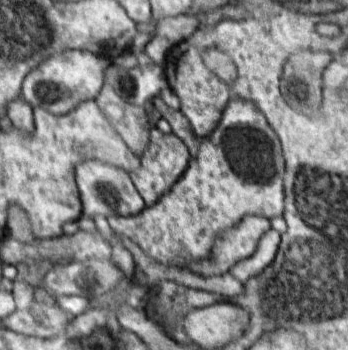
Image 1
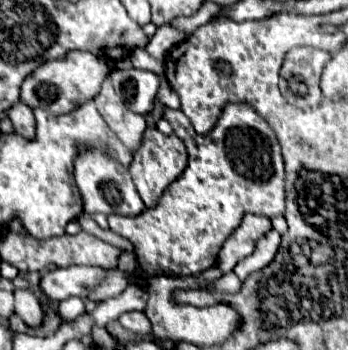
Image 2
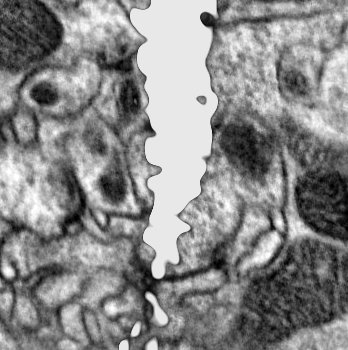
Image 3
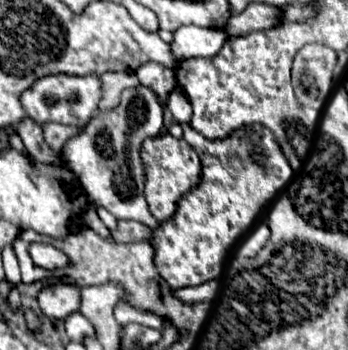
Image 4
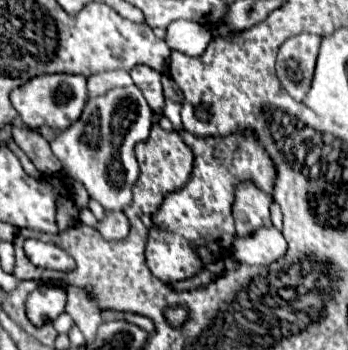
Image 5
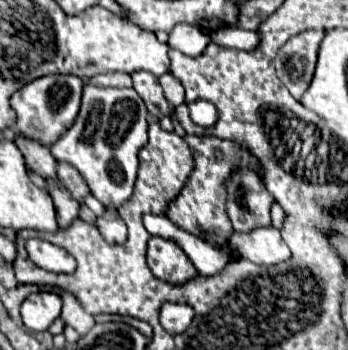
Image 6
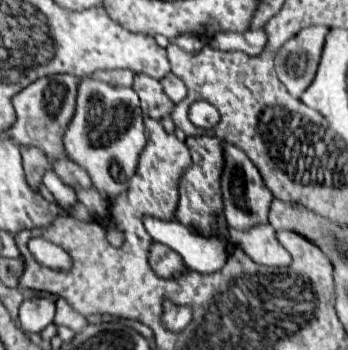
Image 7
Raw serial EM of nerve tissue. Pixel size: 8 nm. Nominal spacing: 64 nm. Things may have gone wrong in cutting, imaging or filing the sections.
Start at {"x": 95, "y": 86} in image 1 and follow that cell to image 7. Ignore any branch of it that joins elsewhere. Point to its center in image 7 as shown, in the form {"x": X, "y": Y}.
{"x": 43, "y": 110}

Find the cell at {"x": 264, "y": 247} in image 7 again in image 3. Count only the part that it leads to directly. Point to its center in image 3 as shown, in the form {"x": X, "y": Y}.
{"x": 263, "y": 254}

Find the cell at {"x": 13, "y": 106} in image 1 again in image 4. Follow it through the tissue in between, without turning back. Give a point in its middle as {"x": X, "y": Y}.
{"x": 32, "y": 135}

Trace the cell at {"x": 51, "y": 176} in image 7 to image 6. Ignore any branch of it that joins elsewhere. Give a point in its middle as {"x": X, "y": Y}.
{"x": 67, "y": 208}

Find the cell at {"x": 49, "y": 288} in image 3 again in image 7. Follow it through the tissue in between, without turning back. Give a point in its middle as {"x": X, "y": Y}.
{"x": 36, "y": 315}

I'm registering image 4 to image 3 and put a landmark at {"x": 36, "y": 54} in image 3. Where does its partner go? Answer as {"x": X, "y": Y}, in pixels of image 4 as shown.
{"x": 43, "y": 58}

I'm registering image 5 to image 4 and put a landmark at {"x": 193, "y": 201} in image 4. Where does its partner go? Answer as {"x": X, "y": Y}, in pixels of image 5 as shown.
{"x": 177, "y": 193}

